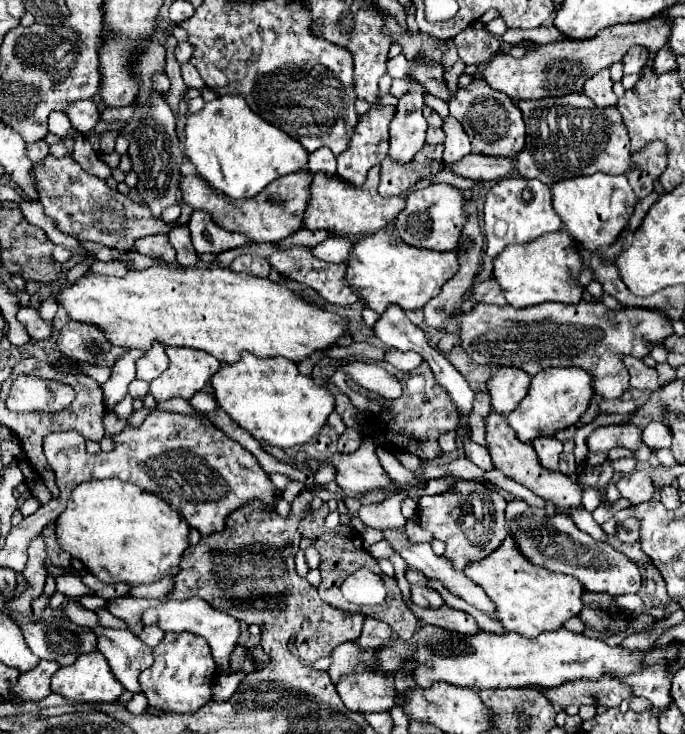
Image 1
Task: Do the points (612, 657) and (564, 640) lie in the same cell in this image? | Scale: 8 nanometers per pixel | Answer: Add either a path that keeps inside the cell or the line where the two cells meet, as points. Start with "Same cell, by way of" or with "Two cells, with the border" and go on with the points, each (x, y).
Same cell, by way of (600, 654)

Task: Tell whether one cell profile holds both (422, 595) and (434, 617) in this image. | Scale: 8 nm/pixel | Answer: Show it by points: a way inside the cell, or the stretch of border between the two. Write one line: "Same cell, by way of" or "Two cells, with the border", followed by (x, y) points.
Two cells, with the border (411, 599), (412, 602), (414, 602), (414, 604), (417, 604), (422, 608), (436, 609), (441, 608), (445, 605)

